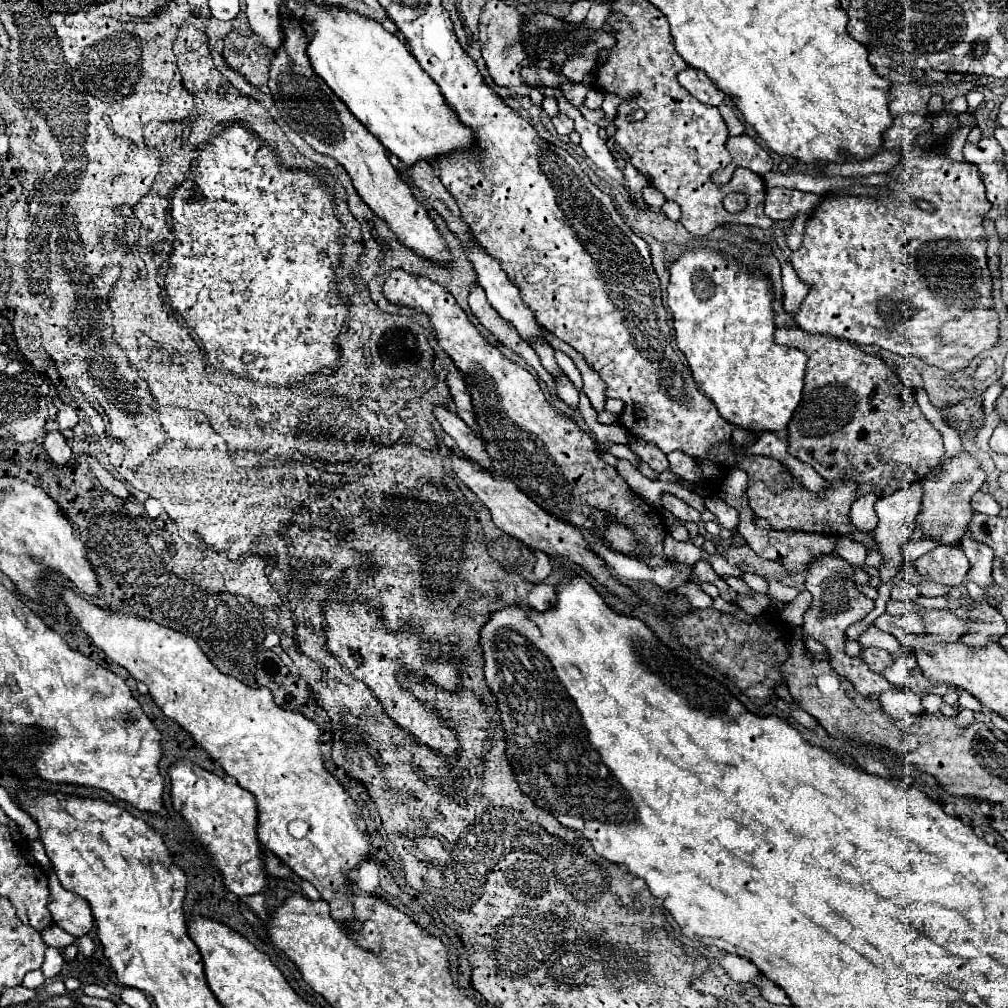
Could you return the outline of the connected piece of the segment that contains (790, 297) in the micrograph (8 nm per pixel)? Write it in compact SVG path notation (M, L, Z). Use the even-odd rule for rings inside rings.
M781 251L779 257L783 271L783 307L787 313L795 313L797 307L801 305L801 299L807 295L807 283L799 281L799 277L795 275L795 271L791 271L789 261L781 255Z

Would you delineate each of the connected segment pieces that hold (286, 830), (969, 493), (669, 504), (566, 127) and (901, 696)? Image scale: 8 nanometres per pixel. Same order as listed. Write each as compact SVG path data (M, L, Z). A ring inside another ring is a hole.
M63 589L59 597L77 617L93 643L101 647L111 661L125 667L137 681L145 683L159 709L163 709L167 717L175 719L187 733L191 733L195 743L199 743L233 779L237 779L243 789L255 795L259 811L257 833L261 845L267 851L275 853L283 863L287 863L301 879L315 885L321 897L329 903L331 917L351 927L355 915L353 903L349 899L353 893L349 871L355 871L371 855L371 837L365 829L359 807L323 763L317 723L305 719L301 713L285 711L275 705L269 689L249 689L241 681L217 671L199 649L199 645L183 633L165 629L155 621L103 611L97 605L87 603L83 597L75 595L71 589Z
M965 451L965 453L949 459L939 475L935 475L931 479L923 479L925 497L921 503L921 513L917 515L917 525L921 525L925 535L937 539L939 543L957 547L959 537L963 537L963 533L973 517L971 497L973 497L973 493L977 493L981 489L983 483L985 483L985 471L981 469L979 461L971 453Z
M663 493L663 507L675 517L675 519L679 519L679 521L691 521L691 523L699 523L699 517L701 517L701 513L697 511L697 509L693 509L693 507L689 507L687 503L683 503L681 499L677 499L675 495L671 495L671 493Z
M559 111L555 117L551 117L551 123L559 135L568 135L573 131L573 121L563 111Z
M893 689L893 691L881 693L879 703L883 713L887 713L893 719L909 719L925 713L921 705L921 697L907 689Z

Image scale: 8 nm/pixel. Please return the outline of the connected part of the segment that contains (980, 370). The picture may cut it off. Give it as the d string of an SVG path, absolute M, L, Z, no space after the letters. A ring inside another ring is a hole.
M985 359L985 361L981 361L981 365L975 369L973 381L985 381L985 379L993 377L993 373L995 373L995 363L993 363L991 359Z

